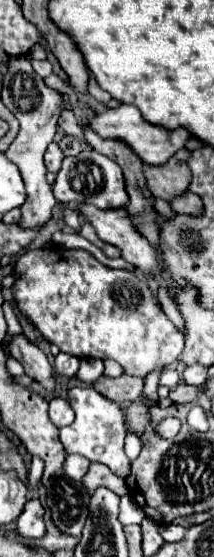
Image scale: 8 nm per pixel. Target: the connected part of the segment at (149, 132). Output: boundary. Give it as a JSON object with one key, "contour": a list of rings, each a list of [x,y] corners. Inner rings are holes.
{"contour":[[[121,105],[117,109],[109,109],[105,113],[95,113],[87,119],[87,123],[101,137],[113,137],[113,139],[121,139],[121,141],[129,143],[129,147],[149,165],[163,165],[171,155],[175,155],[191,139],[191,133],[183,127],[167,129],[167,127],[157,127],[157,125],[145,121],[135,105]]]}

